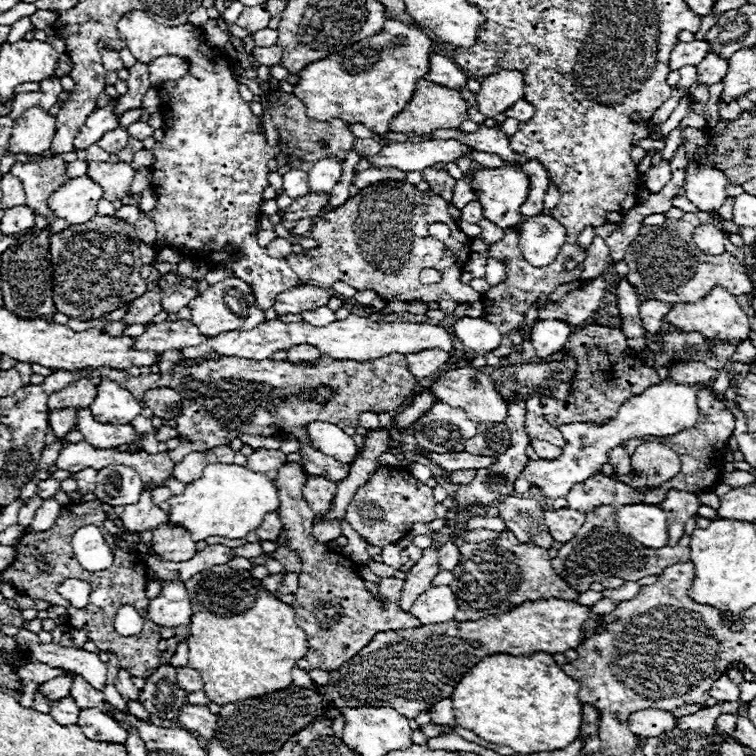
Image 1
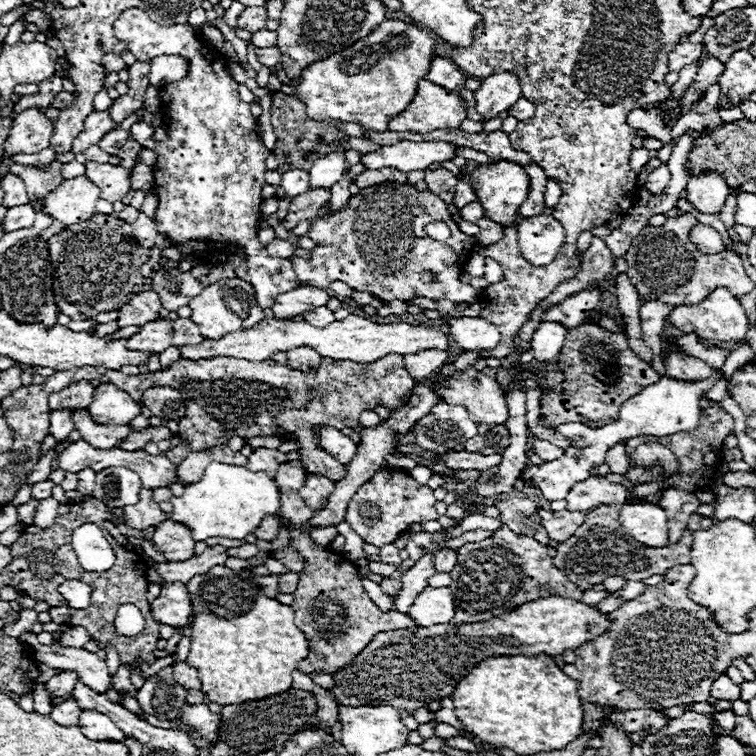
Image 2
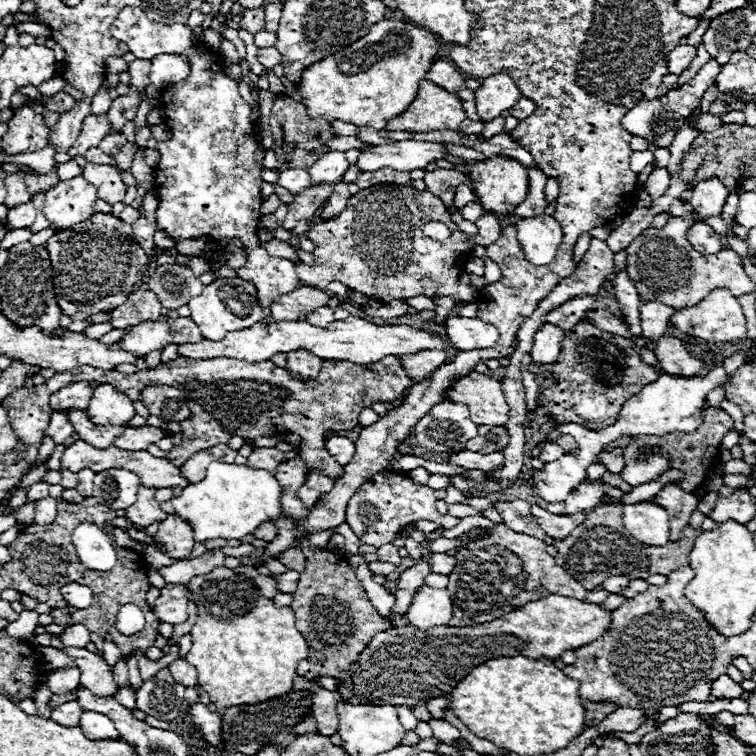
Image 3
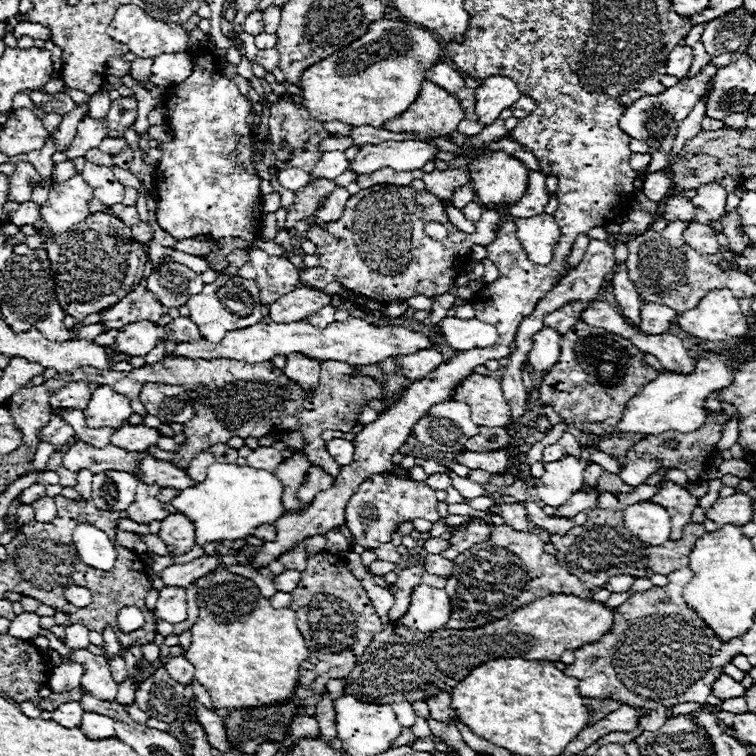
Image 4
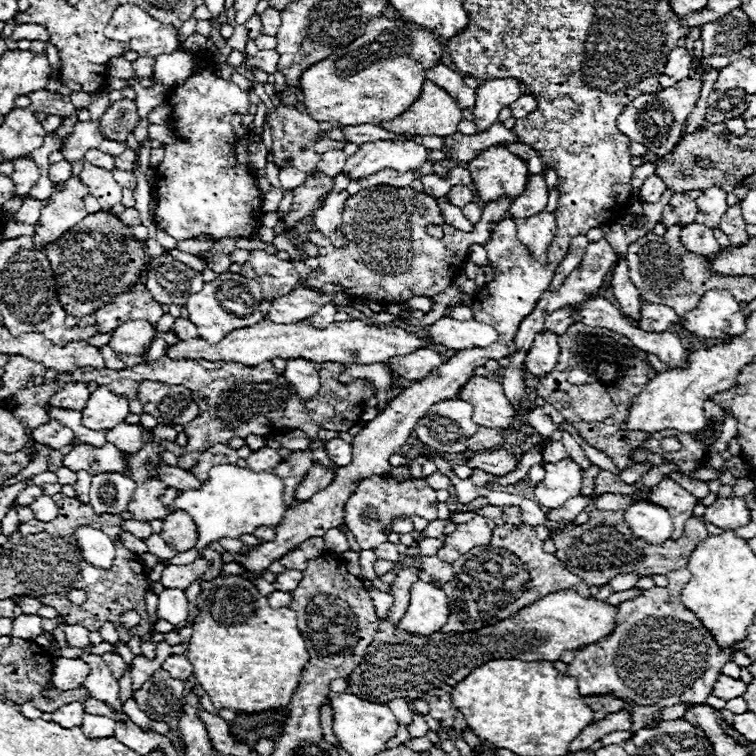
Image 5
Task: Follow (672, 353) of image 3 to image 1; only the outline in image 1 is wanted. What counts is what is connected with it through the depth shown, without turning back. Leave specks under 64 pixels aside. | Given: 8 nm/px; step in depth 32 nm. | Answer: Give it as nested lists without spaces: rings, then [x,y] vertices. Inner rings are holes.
[[[688,362],[686,366],[674,366],[670,370],[670,378],[678,384],[688,384],[688,386],[694,386],[694,384],[706,384],[706,382],[714,382],[718,376],[718,370],[712,370],[712,368],[706,368],[704,364],[700,362]]]

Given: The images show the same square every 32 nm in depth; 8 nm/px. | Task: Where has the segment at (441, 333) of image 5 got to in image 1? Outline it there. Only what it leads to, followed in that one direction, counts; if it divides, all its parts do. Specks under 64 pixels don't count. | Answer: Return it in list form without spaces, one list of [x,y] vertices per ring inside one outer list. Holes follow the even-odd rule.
[[[460,318],[454,322],[452,334],[468,350],[476,350],[476,352],[492,352],[502,342],[500,330],[484,318]]]

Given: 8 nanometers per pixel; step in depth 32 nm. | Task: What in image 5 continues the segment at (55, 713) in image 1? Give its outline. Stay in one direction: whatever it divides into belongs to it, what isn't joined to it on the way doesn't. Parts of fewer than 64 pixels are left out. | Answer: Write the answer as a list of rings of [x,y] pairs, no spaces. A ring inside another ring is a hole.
[[[70,702],[60,706],[54,714],[52,720],[56,720],[56,724],[64,724],[64,728],[74,728],[76,724],[82,724],[82,716],[84,716],[84,708],[80,702]]]

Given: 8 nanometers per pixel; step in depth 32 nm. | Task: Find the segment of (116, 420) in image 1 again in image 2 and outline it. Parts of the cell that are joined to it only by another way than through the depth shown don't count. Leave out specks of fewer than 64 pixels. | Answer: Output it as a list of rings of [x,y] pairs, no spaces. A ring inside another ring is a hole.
[[[102,382],[96,388],[88,412],[98,424],[130,424],[130,420],[140,414],[140,406],[128,392],[110,382]]]

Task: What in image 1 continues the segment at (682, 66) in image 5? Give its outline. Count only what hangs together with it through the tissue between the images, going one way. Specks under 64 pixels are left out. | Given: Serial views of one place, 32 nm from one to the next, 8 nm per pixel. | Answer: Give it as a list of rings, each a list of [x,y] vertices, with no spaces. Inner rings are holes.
[[[706,40],[678,42],[670,54],[670,70],[680,70],[682,66],[698,66],[708,52],[710,44]]]

